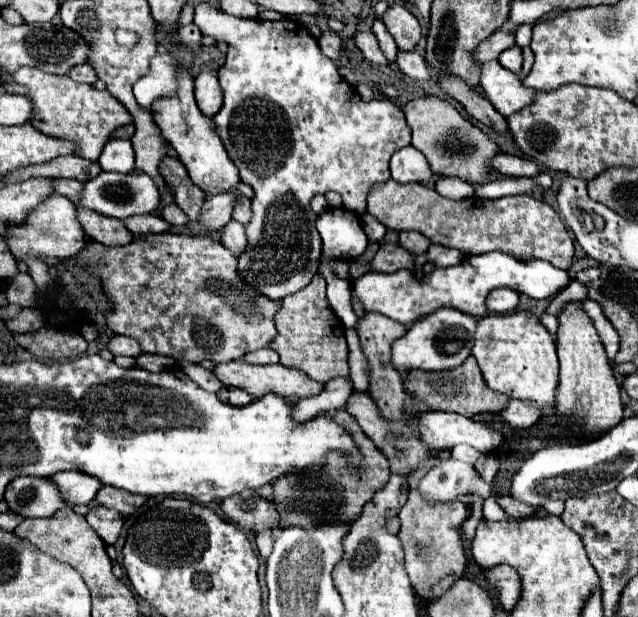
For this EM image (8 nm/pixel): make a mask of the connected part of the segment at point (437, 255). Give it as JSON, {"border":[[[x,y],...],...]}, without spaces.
{"border":[[[432,244],[426,254],[428,254],[428,260],[434,262],[436,266],[440,266],[440,268],[456,266],[456,264],[462,262],[462,252],[458,252],[458,250],[454,250],[454,248],[438,246],[438,244]]]}

